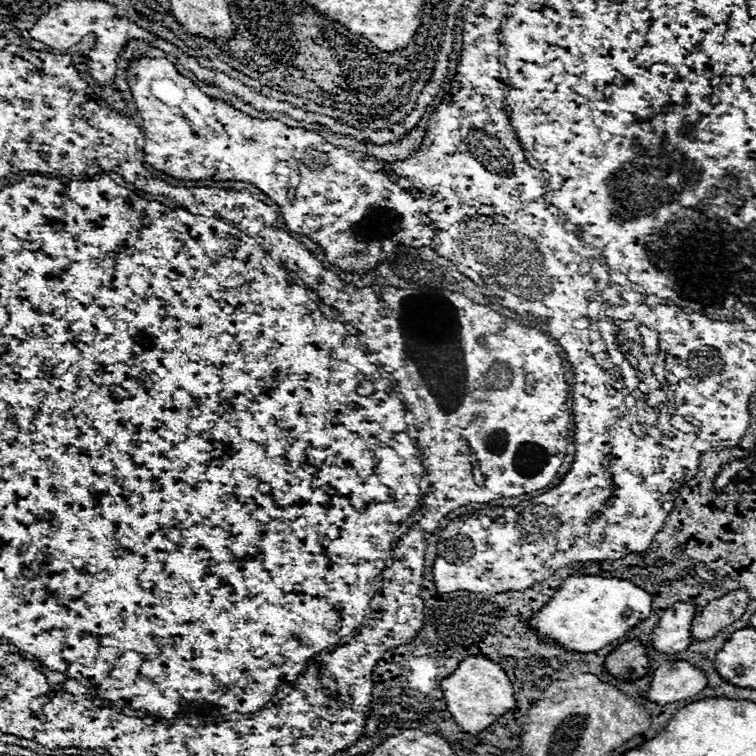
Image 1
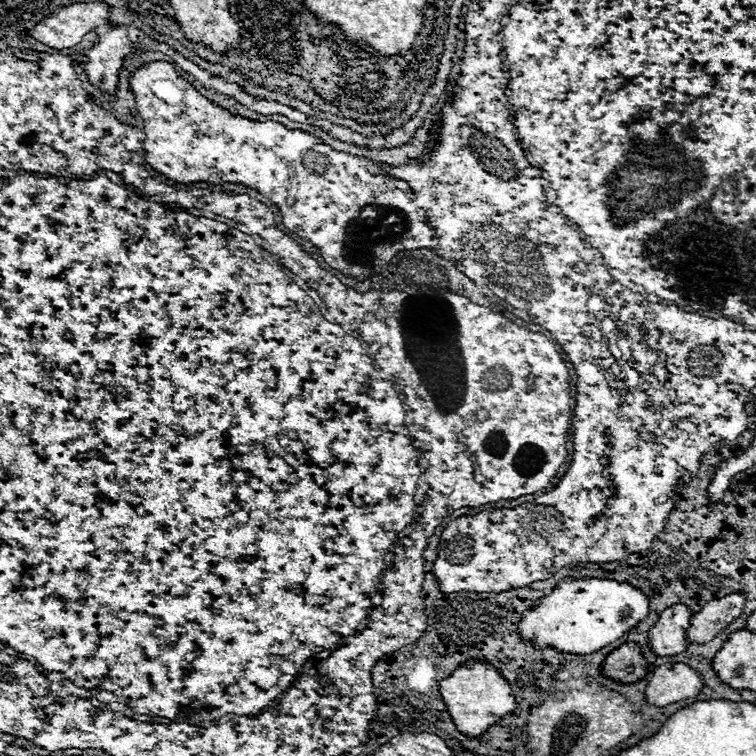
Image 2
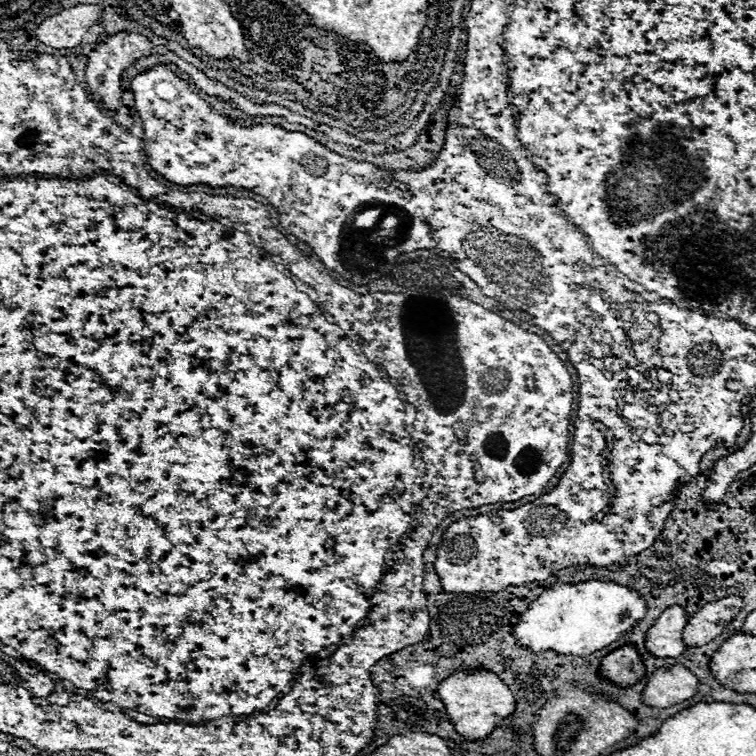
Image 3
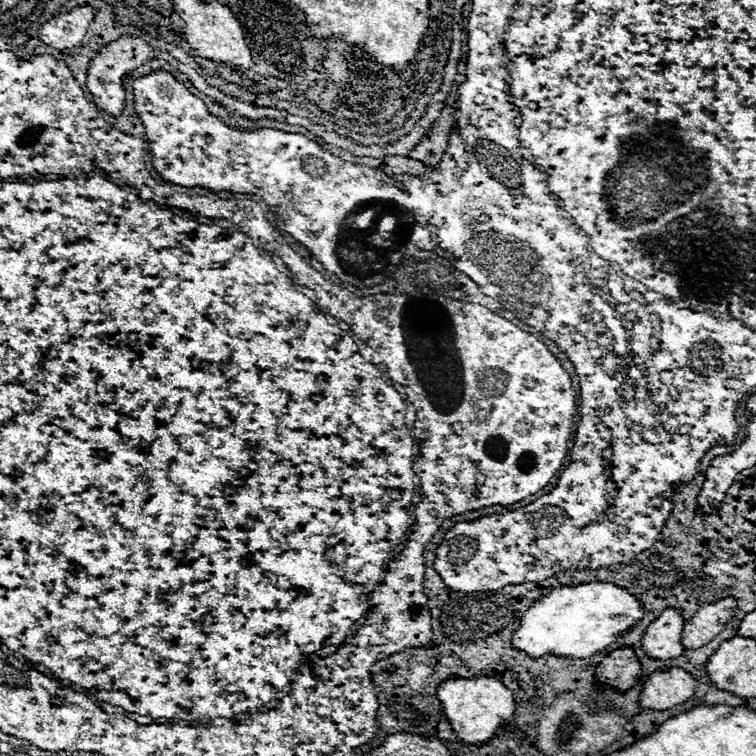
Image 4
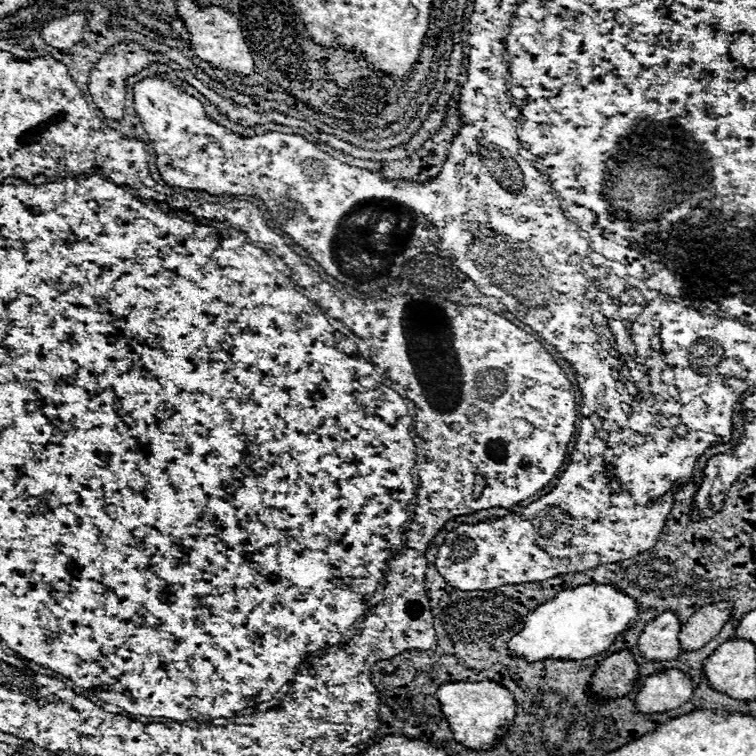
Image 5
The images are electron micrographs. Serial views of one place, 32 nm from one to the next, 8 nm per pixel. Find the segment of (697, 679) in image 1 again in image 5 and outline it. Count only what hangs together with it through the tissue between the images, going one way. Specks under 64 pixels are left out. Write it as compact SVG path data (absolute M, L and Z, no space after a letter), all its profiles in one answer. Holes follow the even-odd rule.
M678 668L654 672L644 678L636 698L638 712L666 712L688 702L694 682Z

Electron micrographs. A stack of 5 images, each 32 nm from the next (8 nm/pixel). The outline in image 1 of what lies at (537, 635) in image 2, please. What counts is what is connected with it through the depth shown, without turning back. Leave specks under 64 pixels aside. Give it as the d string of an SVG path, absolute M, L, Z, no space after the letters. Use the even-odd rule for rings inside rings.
M598 574L570 576L562 582L560 590L542 606L538 614L530 620L534 628L544 636L558 640L566 650L576 652L596 652L614 640L626 636L638 622L646 620L652 612L652 594L644 592L630 580L606 578Z

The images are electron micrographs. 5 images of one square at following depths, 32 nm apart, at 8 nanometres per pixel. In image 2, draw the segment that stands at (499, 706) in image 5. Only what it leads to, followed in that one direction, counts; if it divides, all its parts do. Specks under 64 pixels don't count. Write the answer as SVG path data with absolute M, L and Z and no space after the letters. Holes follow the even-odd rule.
M468 660L456 672L440 682L440 694L446 700L446 708L452 714L456 728L466 736L480 736L504 714L516 708L516 700L506 678L492 664L482 660Z

